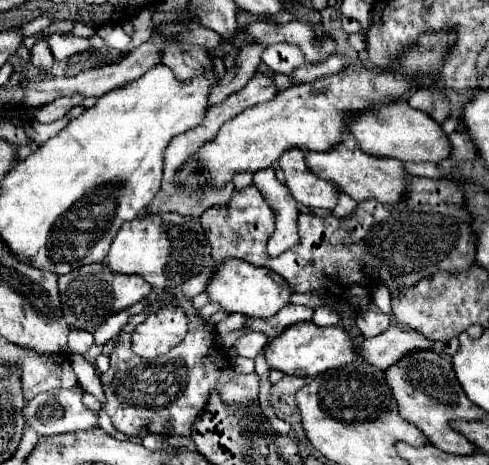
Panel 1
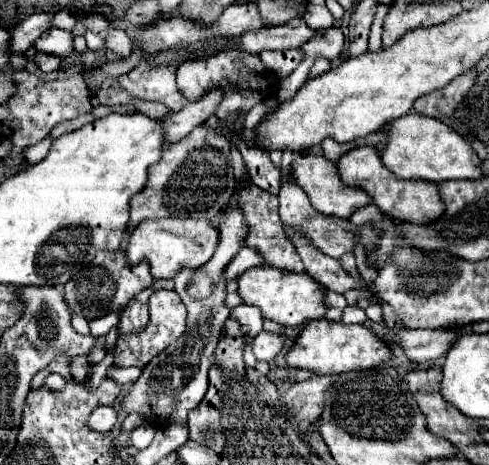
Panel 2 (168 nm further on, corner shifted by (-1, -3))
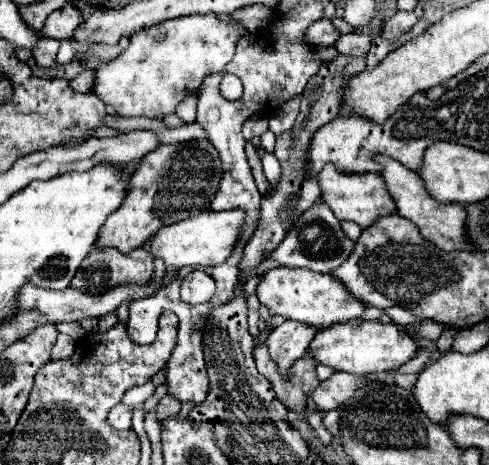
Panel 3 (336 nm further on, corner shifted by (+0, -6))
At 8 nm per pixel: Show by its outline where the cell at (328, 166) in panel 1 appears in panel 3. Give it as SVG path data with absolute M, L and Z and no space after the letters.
M376 154L372 160L382 166L380 176L384 178L384 184L386 184L386 188L388 188L388 192L390 192L394 204L396 204L398 216L414 222L424 240L434 242L438 248L444 248L446 252L466 250L466 240L462 240L462 220L466 220L466 212L462 212L460 204L440 204L440 202L436 202L426 192L426 188L422 186L418 174L404 168L398 160L388 158L388 156L380 156L380 154Z

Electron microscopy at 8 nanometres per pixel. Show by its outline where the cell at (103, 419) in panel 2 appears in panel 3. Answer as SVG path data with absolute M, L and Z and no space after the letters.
M116 404L108 414L108 424L116 430L128 430L132 424L132 410L124 404Z

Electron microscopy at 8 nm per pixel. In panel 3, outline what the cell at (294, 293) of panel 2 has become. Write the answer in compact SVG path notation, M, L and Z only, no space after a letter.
M272 268L264 272L258 282L256 296L262 306L282 316L284 320L296 320L316 328L326 328L334 322L348 322L352 318L360 318L364 312L364 304L350 296L346 288L334 280L334 276L302 268Z

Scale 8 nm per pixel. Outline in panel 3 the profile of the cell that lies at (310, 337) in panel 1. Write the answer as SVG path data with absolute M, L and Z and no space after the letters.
M348 320L342 324L332 324L324 330L318 330L314 340L310 342L308 352L316 358L318 364L326 364L336 372L350 372L356 376L378 374L386 370L394 370L406 364L416 356L416 340L406 332L404 326L398 324L380 324L380 322L364 322L364 320Z

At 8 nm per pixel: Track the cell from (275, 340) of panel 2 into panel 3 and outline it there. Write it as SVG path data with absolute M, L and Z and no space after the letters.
M288 320L268 334L266 346L280 372L286 374L286 370L308 352L308 344L314 338L314 332L318 332L318 328L294 324Z

